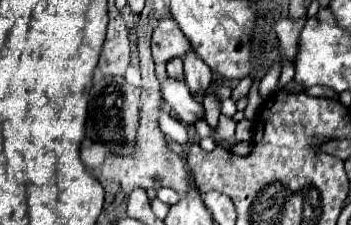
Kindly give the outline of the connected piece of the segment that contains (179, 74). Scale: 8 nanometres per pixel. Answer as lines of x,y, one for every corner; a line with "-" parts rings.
173,59
173,61
169,61
169,63
167,63
167,73
169,73
171,79
183,81
183,79
185,79
185,77
183,77
183,59

